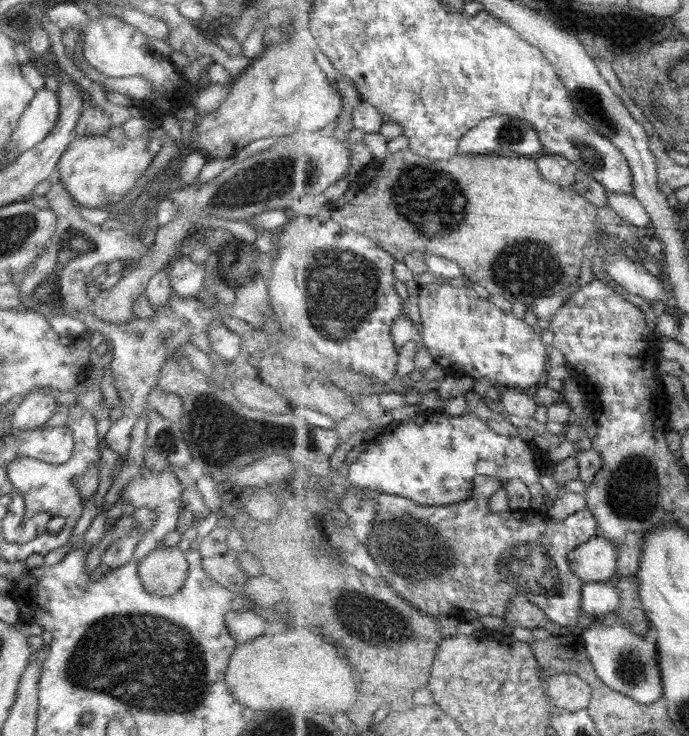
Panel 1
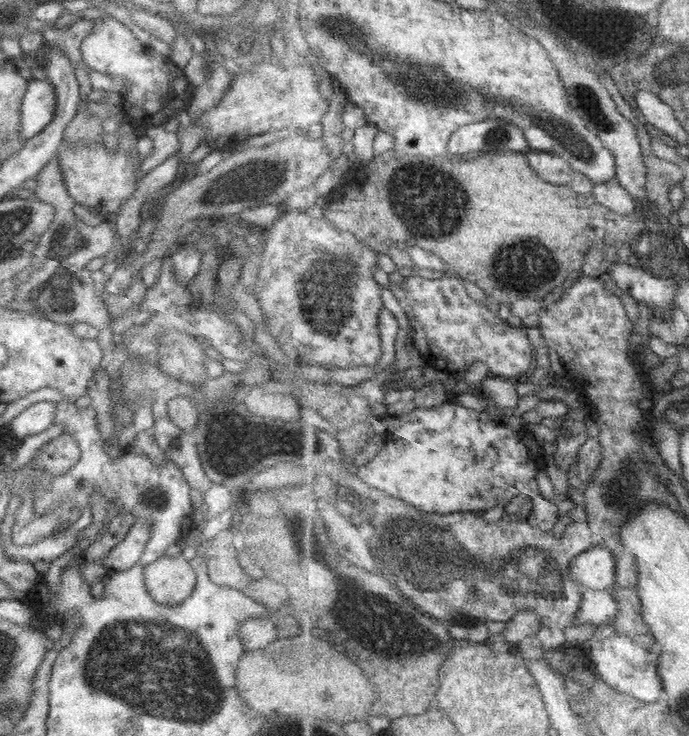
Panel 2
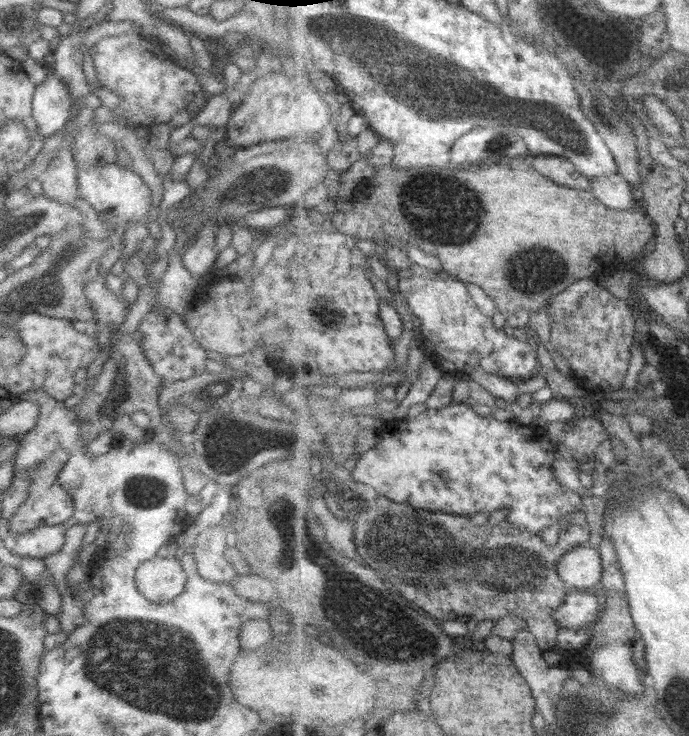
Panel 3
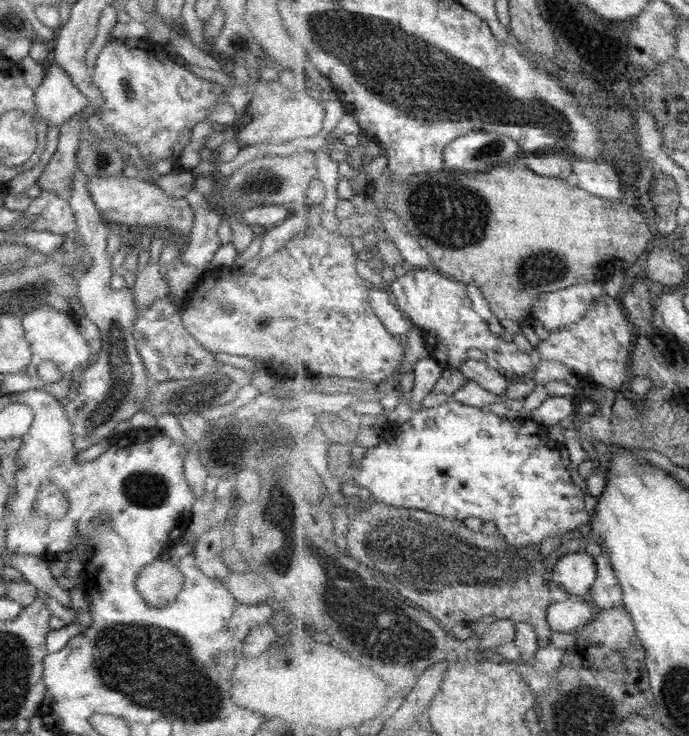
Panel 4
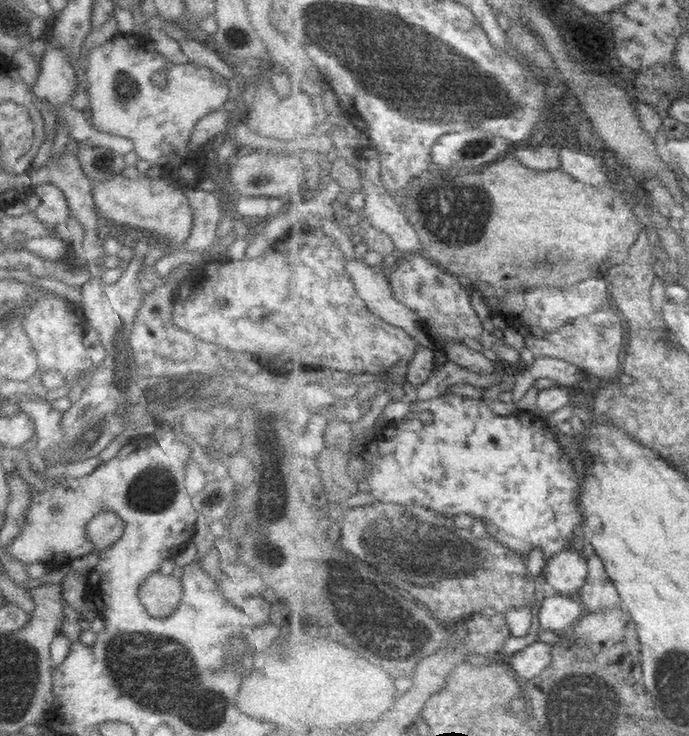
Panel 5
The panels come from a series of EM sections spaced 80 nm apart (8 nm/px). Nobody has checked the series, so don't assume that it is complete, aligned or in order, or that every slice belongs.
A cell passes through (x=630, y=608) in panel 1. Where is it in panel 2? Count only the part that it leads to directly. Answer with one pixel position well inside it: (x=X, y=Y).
(x=630, y=622)

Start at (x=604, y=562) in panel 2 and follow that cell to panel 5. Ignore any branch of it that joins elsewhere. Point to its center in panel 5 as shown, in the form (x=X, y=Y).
(x=566, y=573)

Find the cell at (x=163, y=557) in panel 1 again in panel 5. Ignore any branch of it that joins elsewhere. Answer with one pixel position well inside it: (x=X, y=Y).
(x=159, y=594)

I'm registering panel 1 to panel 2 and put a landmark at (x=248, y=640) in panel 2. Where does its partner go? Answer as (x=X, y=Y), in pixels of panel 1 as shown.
(x=240, y=636)

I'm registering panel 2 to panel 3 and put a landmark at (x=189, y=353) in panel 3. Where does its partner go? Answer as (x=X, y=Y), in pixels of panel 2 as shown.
(x=197, y=357)

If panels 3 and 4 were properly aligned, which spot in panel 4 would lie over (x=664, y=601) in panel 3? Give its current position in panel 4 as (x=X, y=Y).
(x=664, y=601)

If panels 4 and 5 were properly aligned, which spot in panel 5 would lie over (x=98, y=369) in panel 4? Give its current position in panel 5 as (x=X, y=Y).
(x=102, y=375)

